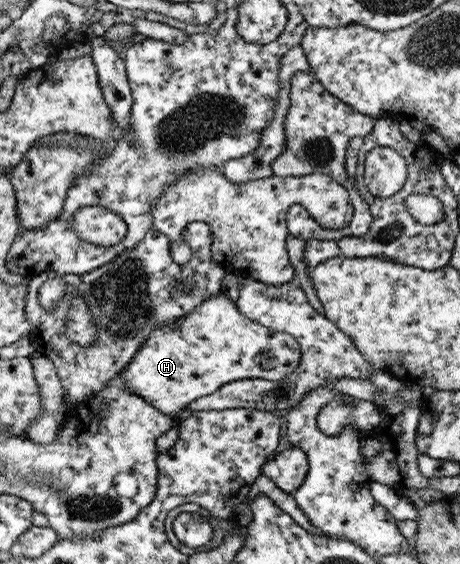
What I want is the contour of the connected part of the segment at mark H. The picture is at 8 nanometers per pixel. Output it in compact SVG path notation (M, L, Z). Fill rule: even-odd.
M221 291L220 295L208 297L190 314L185 314L176 322L154 329L130 364L127 364L116 378L122 379L122 387L127 392L142 397L162 414L175 415L201 396L208 396L223 384L235 380L255 378L281 381L298 368L301 359L300 345L293 336L252 322L237 310L235 302L230 301L228 295Z

